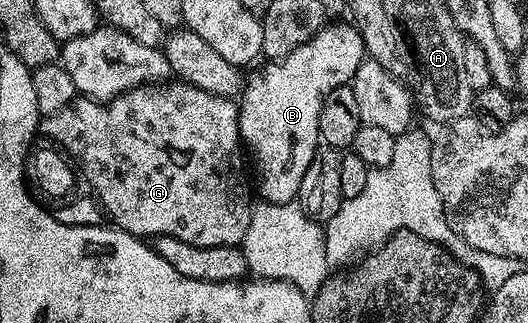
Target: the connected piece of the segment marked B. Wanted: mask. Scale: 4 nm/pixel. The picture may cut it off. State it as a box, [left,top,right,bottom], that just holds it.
[239,23,366,204]

